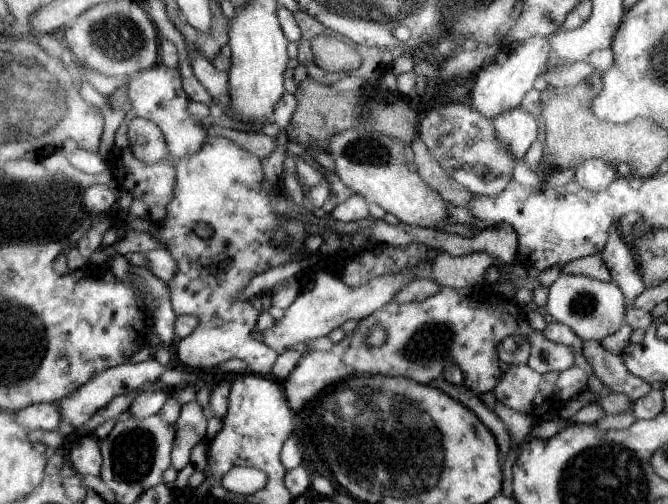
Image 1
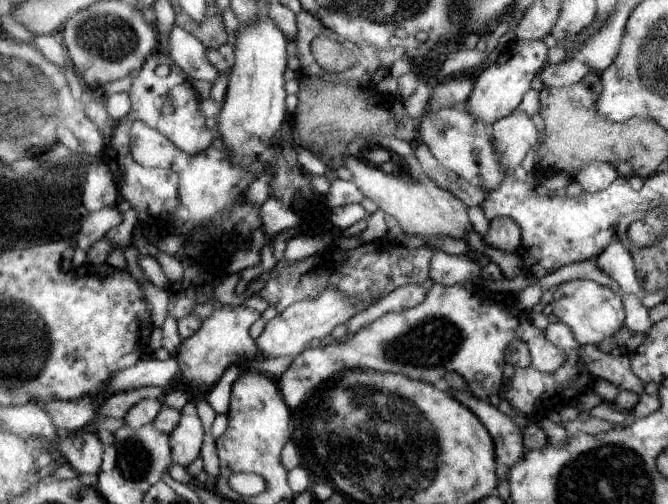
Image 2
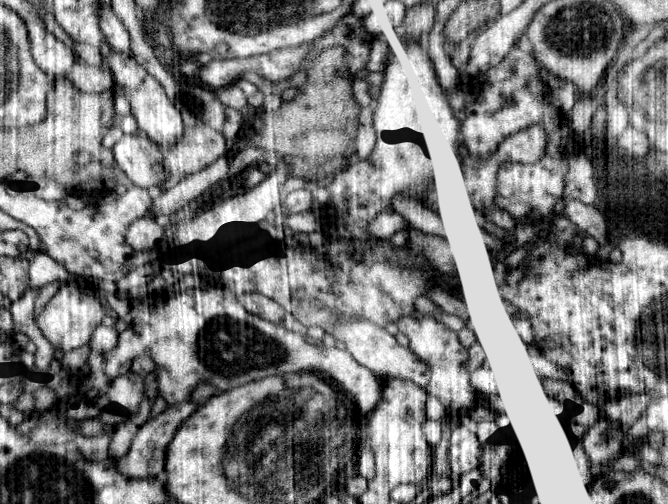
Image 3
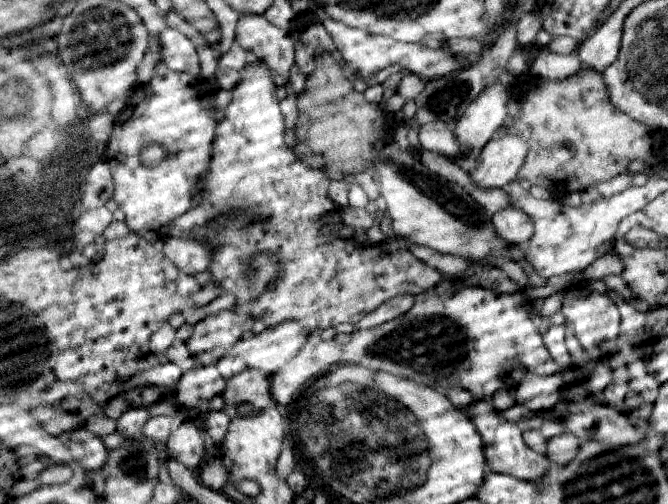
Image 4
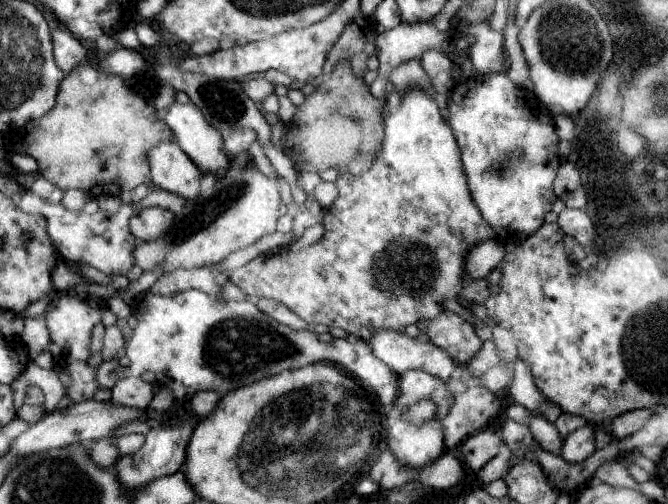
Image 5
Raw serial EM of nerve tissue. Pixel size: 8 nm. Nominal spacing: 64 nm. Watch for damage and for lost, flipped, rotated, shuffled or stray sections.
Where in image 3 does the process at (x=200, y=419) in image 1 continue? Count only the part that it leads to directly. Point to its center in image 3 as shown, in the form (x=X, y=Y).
(x=463, y=450)

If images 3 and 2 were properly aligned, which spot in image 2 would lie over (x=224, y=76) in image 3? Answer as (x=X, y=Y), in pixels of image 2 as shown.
(x=418, y=64)

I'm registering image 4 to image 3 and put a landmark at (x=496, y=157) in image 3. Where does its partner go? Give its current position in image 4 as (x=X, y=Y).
(x=182, y=162)

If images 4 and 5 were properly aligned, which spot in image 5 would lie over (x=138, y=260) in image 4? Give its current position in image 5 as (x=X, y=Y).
(x=529, y=260)

